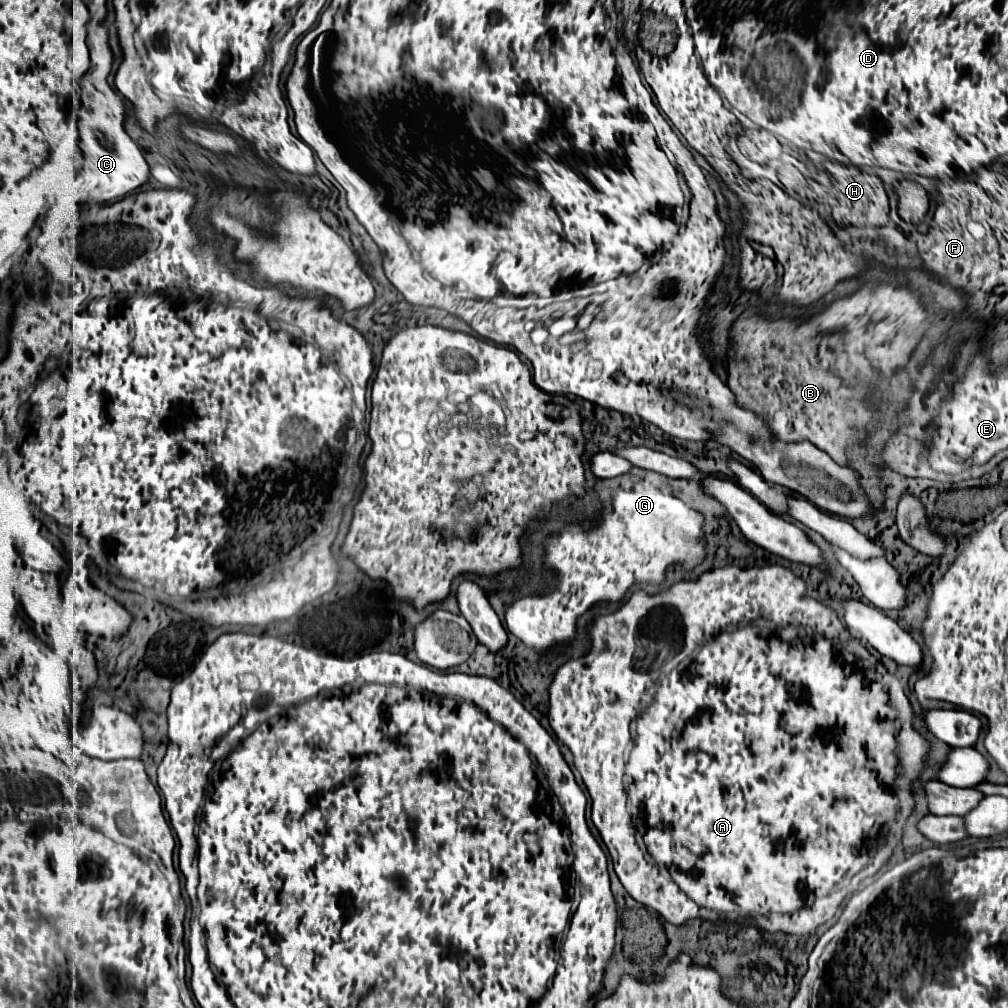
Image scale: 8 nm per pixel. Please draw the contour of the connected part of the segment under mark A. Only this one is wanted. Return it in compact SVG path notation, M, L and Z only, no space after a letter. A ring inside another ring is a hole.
M724 564L724 566L716 566L708 574L700 574L698 580L676 582L670 588L660 590L658 594L648 594L646 590L638 588L632 592L632 596L626 602L622 602L622 606L616 612L608 616L598 616L594 624L588 626L588 636L590 636L590 650L584 656L566 660L556 670L548 686L548 694L550 694L548 720L558 740L566 744L574 754L574 766L580 772L592 798L592 822L598 828L612 856L616 876L620 878L622 886L636 902L656 910L670 924L684 924L690 918L714 922L719 917L717 912L738 912L744 916L755 916L750 924L770 933L782 931L786 934L810 934L820 924L828 922L840 908L842 898L838 898L838 894L832 894L832 890L854 892L864 878L874 876L890 860L896 844L902 840L904 820L906 816L910 816L914 806L912 784L923 773L931 746L914 729L912 710L910 710L910 722L904 722L900 714L894 714L892 706L888 704L888 692L882 686L880 674L876 670L878 660L842 626L840 618L832 608L806 596L806 582L800 576L796 576L788 566L766 564L754 568L740 568L736 564ZM760 616L768 616L768 620L774 620L774 626L760 626L756 622ZM672 666L676 668L674 672L680 672L680 676L676 678L672 676L670 672ZM632 720L636 720L634 748L628 754L628 760L624 760L624 750L626 744L630 742Z

